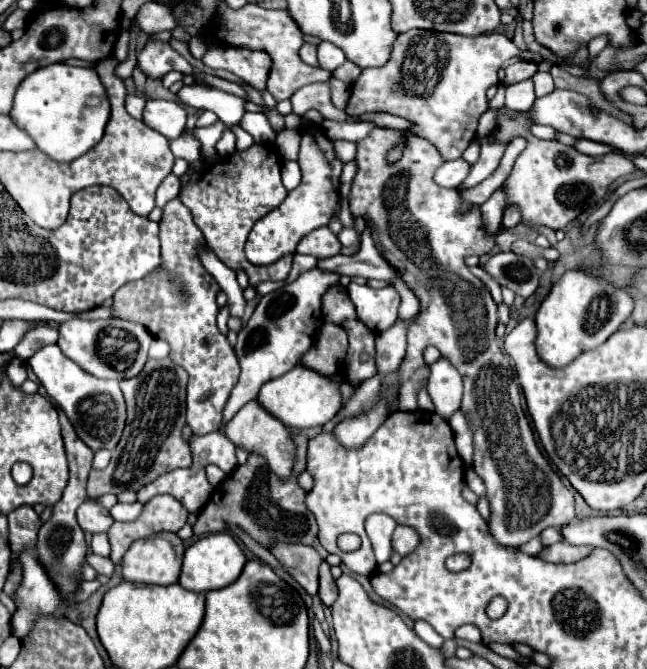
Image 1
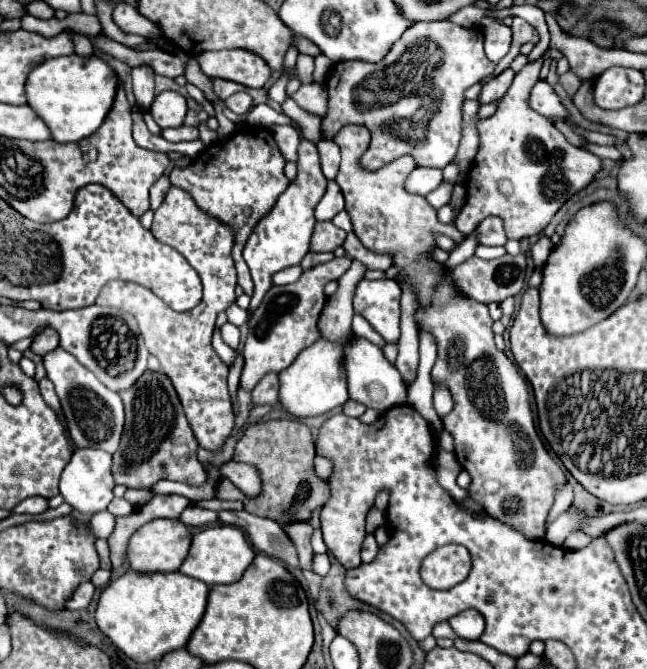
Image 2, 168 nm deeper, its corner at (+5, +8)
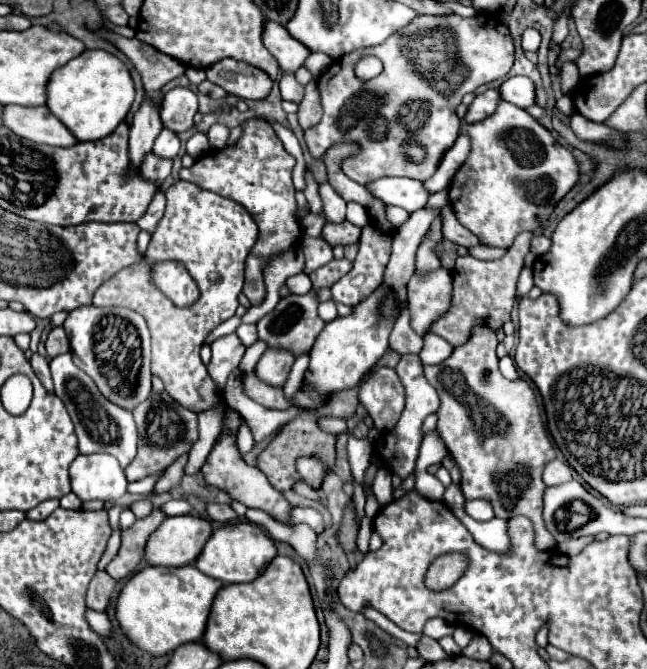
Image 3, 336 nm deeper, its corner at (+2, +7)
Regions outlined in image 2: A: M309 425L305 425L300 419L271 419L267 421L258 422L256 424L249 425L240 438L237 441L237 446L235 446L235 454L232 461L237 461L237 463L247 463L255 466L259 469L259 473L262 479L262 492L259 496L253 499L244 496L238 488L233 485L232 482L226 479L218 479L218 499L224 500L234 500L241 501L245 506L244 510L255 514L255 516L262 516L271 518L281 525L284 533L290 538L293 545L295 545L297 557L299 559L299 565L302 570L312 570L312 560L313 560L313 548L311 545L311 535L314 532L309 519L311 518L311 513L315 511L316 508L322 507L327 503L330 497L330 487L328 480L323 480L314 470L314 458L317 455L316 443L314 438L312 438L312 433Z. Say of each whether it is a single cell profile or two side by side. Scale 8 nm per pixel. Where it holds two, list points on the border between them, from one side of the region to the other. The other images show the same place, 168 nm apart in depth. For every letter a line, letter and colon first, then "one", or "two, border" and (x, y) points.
A: two, border (308, 521), (296, 520), (280, 524)

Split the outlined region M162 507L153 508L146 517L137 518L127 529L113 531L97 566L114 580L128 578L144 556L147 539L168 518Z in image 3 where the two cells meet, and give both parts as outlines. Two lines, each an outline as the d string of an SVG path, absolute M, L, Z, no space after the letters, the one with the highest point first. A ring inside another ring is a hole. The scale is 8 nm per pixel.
M162 507L153 508L146 517L137 518L133 525L122 529L120 550L105 567L108 575L121 580L133 574L144 556L147 539L168 516Z
M121 530L113 531L113 533L109 537L106 550L104 550L102 558L100 558L97 570L105 570L105 567L107 567L110 561L114 559L114 556L118 554L118 550L120 550L120 544Z

